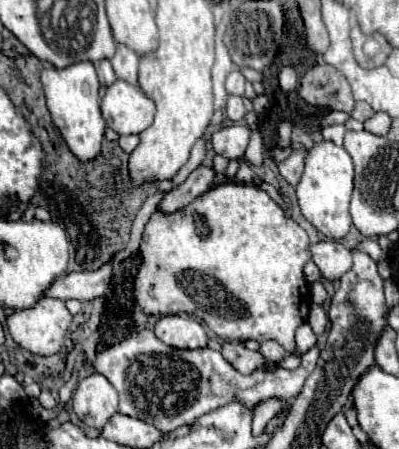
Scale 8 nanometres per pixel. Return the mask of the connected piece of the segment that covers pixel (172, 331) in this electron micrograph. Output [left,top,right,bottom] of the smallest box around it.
[154,316,208,348]

